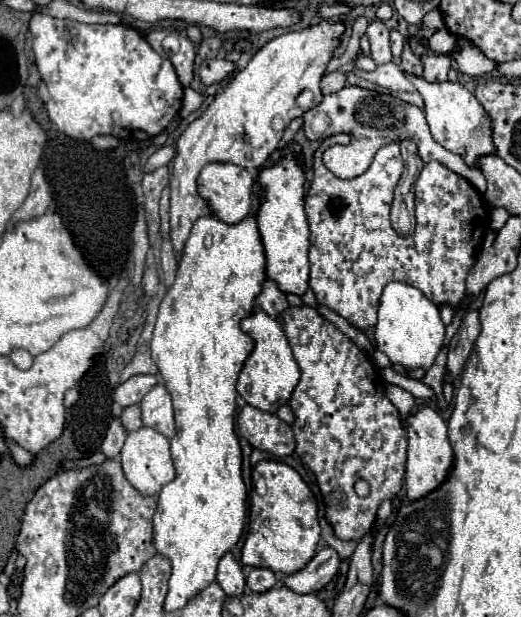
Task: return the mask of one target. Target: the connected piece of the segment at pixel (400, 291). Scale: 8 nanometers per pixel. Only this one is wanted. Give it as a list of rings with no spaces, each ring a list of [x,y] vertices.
[[[388,283],[382,291],[378,305],[378,323],[376,323],[376,349],[382,351],[392,363],[398,363],[406,369],[422,367],[430,369],[444,341],[444,323],[438,315],[438,307],[424,297],[412,285],[406,283]]]

